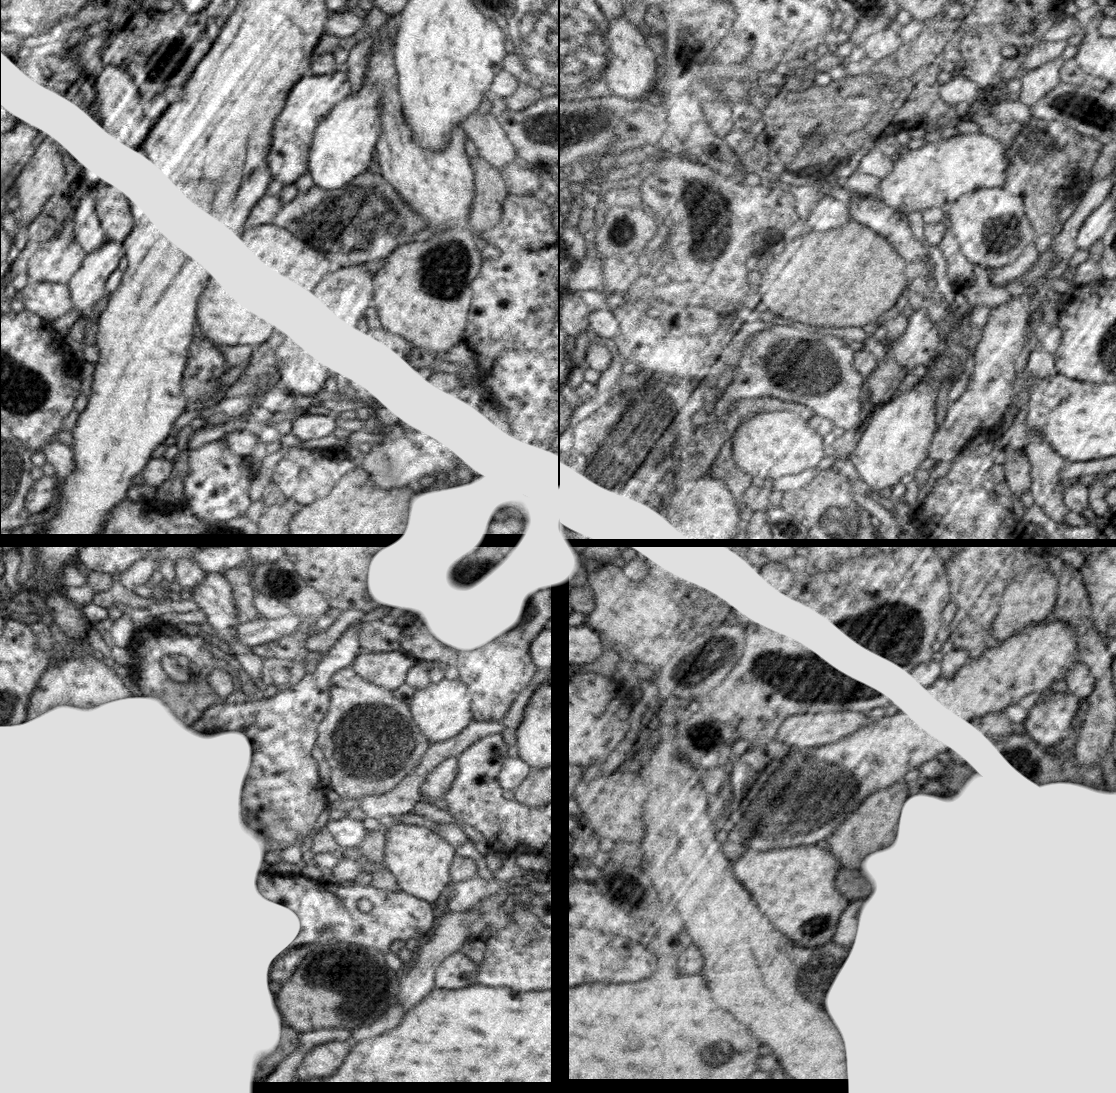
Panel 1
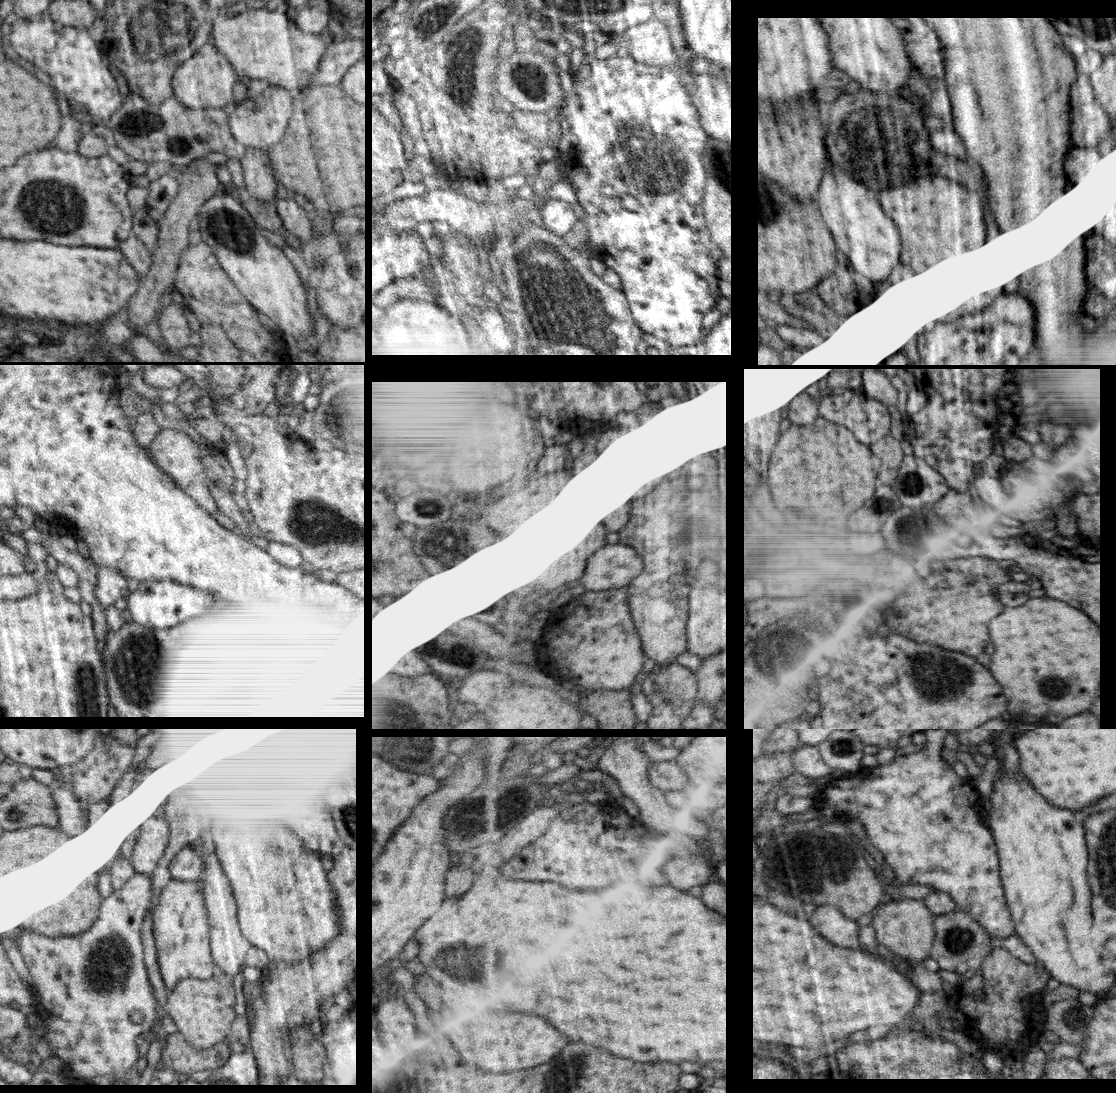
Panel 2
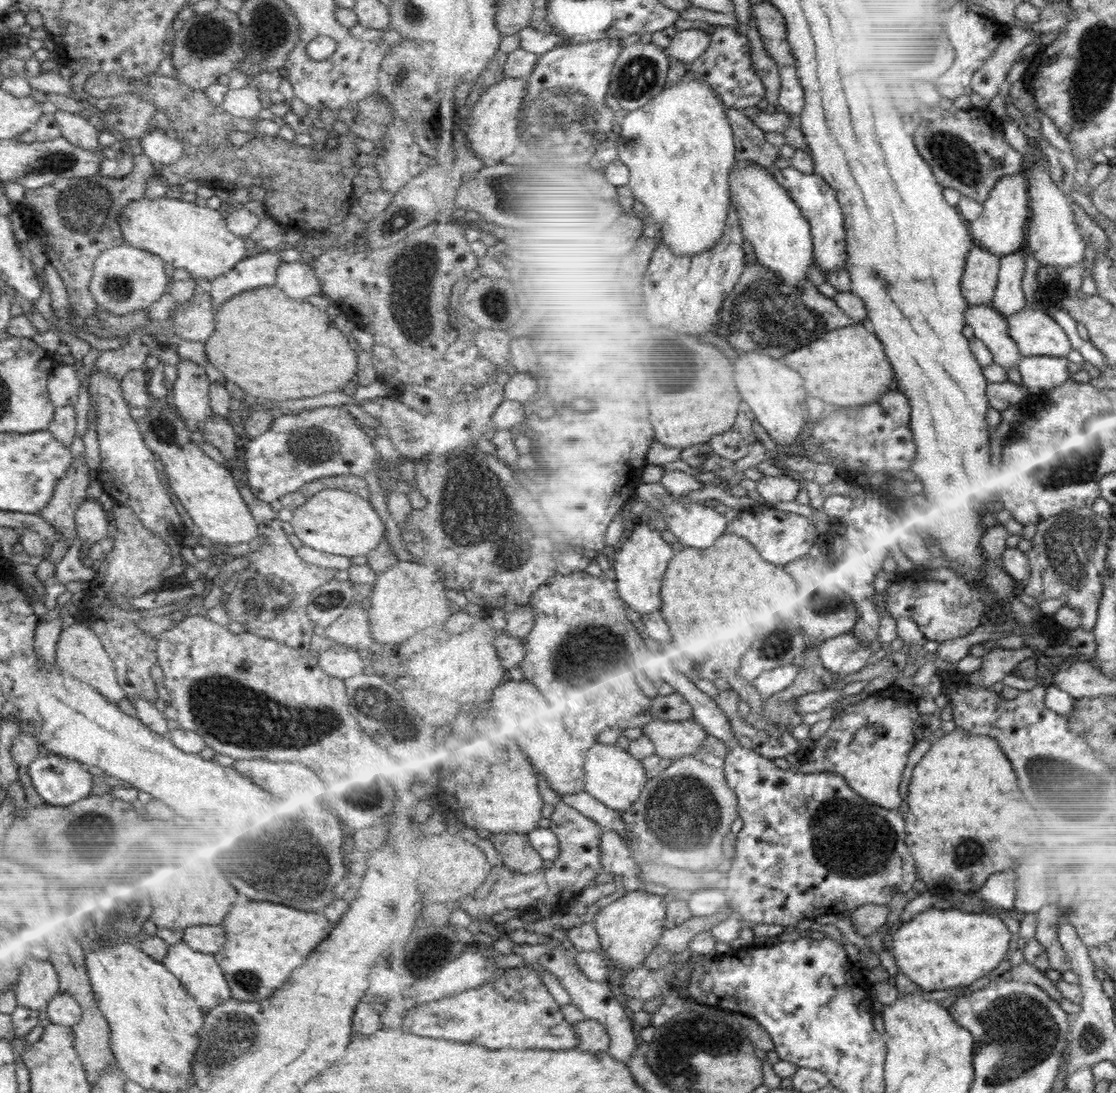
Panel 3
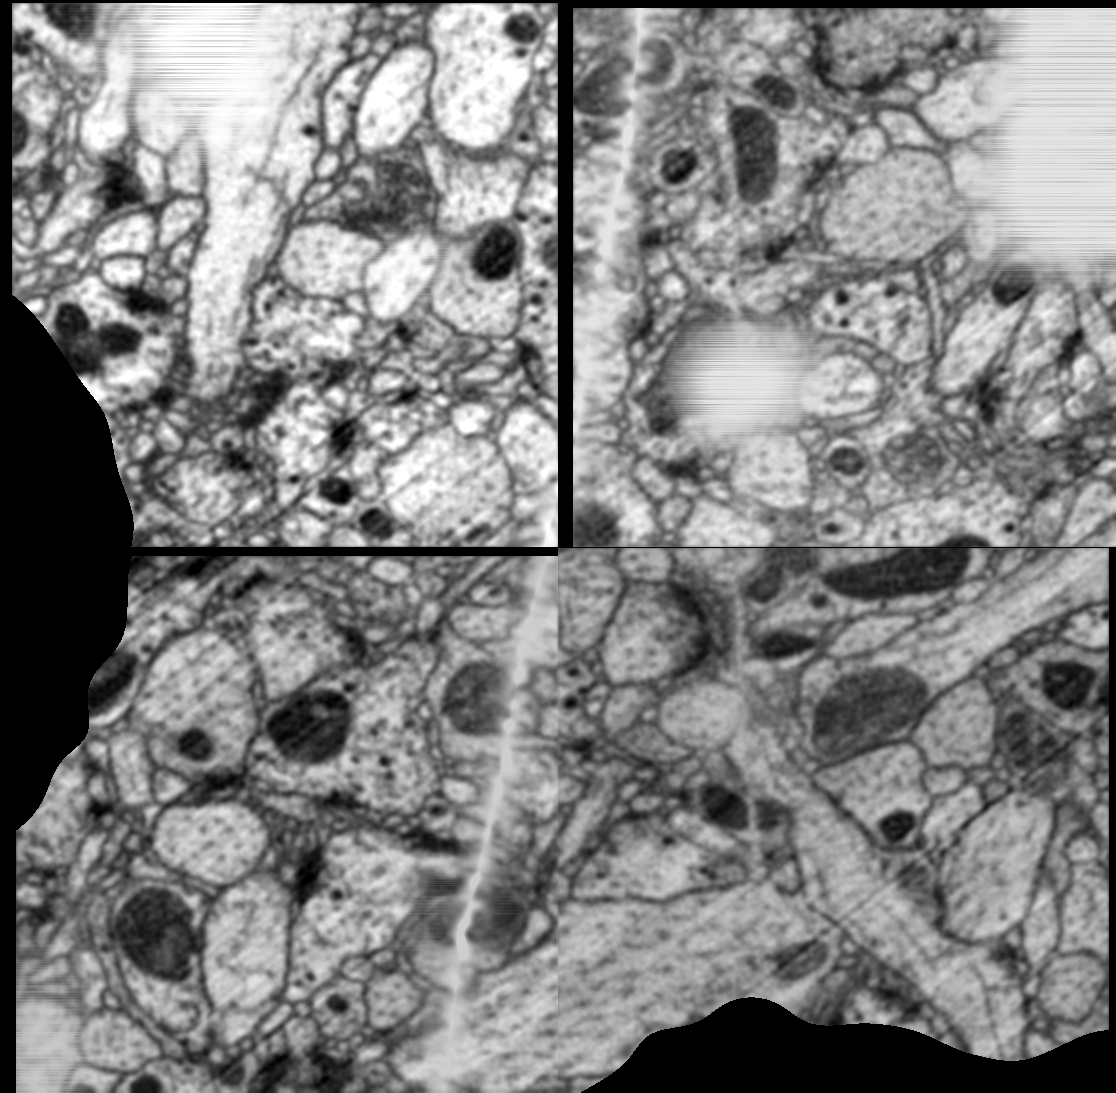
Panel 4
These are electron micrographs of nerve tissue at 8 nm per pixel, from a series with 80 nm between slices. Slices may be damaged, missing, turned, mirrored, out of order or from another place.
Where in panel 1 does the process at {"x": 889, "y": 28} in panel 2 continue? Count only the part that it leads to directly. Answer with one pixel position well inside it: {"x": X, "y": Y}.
{"x": 342, "y": 147}

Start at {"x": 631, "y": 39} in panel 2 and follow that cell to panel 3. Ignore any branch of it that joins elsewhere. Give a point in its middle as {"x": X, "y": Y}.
{"x": 623, "y": 235}

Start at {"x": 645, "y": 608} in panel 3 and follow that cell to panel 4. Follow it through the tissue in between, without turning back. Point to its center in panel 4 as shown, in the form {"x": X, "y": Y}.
{"x": 530, "y": 442}

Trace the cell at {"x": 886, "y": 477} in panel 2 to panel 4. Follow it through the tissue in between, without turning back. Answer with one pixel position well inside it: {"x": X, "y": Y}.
{"x": 367, "y": 458}

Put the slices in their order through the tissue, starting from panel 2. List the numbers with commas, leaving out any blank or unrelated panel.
2, 4, 3, 1

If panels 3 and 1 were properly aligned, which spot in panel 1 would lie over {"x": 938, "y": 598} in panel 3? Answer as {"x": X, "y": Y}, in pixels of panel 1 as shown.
{"x": 124, "y": 527}

